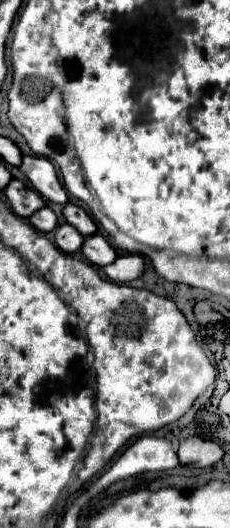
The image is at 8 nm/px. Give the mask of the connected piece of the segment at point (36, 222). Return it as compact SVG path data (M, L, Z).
M42 207L40 211L32 213L32 215L28 217L28 221L30 221L38 231L42 231L42 233L56 229L56 215L54 215L54 211L52 211L50 207Z

